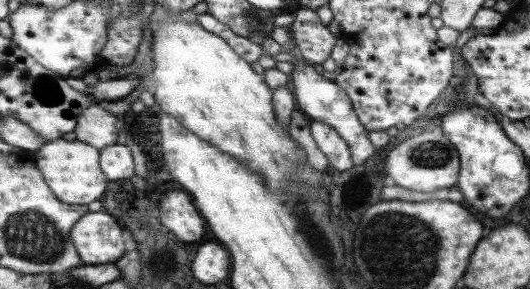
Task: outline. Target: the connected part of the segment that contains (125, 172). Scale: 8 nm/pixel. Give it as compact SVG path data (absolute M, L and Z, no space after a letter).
M124 142L104 146L100 150L100 166L109 181L128 180L134 176L134 158Z

